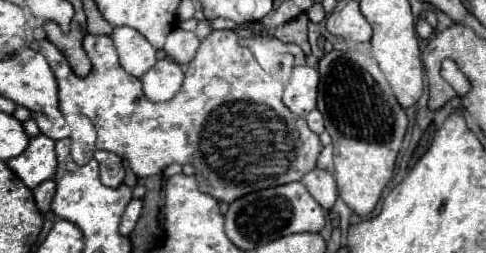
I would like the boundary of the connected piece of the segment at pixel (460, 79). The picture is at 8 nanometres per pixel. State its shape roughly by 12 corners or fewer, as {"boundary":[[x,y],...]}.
{"boundary":[[442,61],[442,77],[462,97],[470,91],[468,77],[456,61]]}

